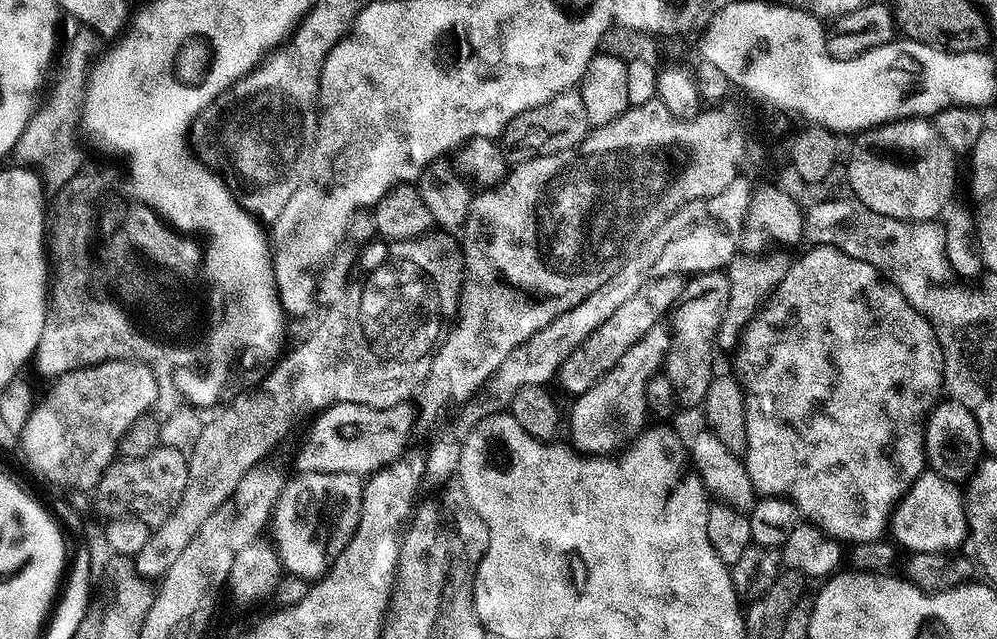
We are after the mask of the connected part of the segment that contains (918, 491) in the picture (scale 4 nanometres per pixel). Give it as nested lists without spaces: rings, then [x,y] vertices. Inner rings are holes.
[[[931,470],[921,472],[920,477],[908,487],[892,510],[890,536],[901,549],[908,548],[909,553],[951,553],[959,549],[956,547],[963,540],[965,543],[969,539],[968,519],[964,513],[964,493],[961,485],[957,481],[942,478]]]

